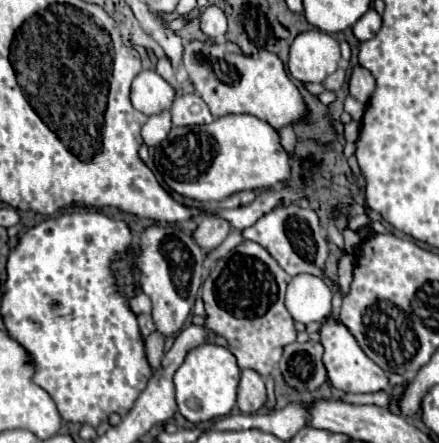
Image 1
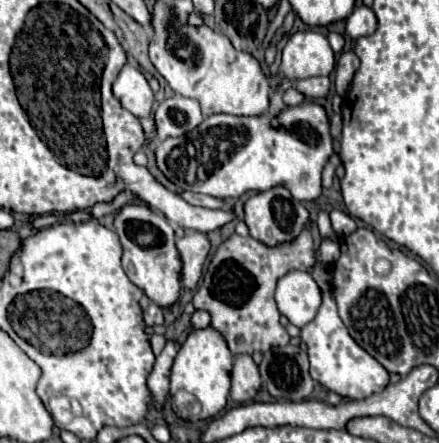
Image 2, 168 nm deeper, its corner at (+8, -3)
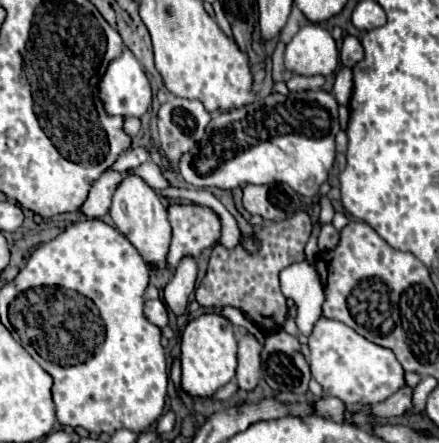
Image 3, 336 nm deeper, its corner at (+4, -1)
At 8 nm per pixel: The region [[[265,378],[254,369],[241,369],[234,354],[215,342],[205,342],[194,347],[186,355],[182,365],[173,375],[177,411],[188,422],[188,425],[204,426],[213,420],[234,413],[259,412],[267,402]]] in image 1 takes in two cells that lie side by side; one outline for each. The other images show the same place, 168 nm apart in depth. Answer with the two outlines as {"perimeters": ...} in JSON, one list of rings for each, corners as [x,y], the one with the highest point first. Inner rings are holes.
{"perimeters":[[[[213,341],[201,343],[188,352],[173,375],[177,411],[190,426],[204,426],[204,421],[210,424],[215,419],[234,413],[240,379],[241,367],[238,367],[230,349]]],[[[241,369],[241,379],[238,384],[236,411],[241,414],[259,412],[267,402],[265,378],[254,369]]]]}

